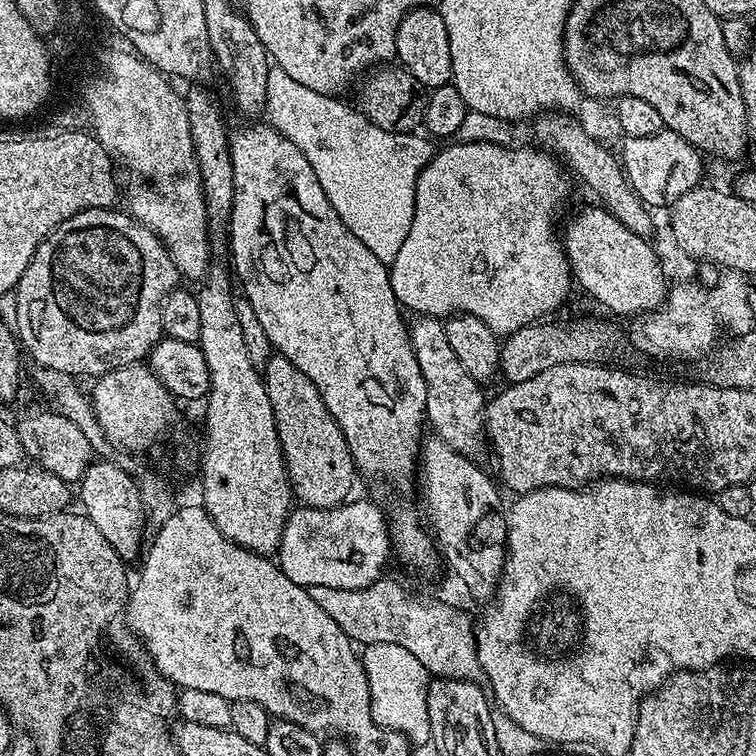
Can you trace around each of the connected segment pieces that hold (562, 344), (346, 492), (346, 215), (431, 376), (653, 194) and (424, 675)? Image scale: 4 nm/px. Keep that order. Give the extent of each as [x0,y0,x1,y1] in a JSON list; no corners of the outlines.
[[500,320,628,384],[262,354,358,508],[266,66,433,266],[410,316,486,457],[618,130,705,209],[362,642,432,745]]

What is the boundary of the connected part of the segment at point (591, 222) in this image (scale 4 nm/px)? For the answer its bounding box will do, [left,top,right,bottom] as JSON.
[564,206,670,317]

